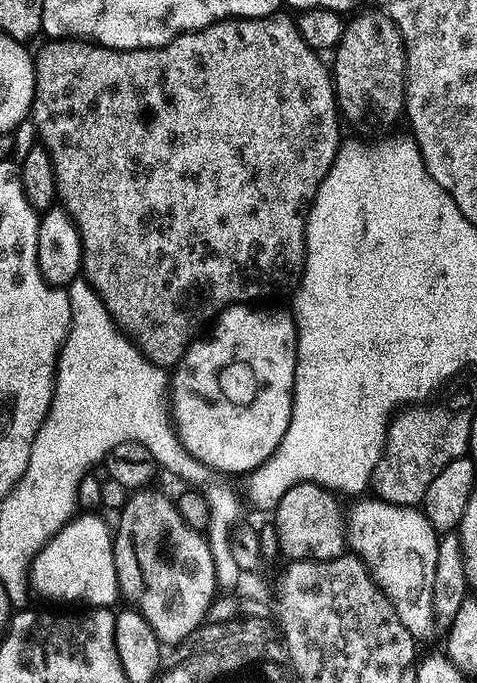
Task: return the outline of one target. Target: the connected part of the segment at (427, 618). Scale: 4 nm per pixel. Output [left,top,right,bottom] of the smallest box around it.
[346,499,438,638]

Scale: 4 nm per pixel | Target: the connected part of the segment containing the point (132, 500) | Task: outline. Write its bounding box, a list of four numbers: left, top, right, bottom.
[112,491,218,646]

